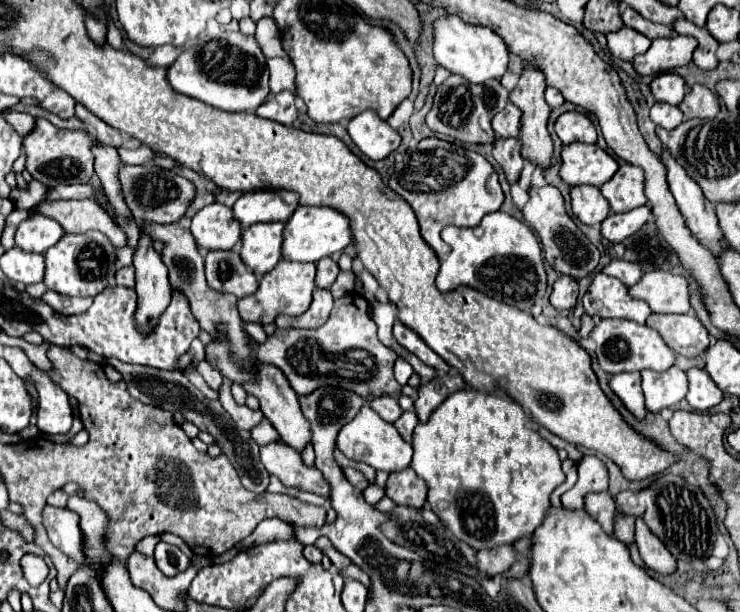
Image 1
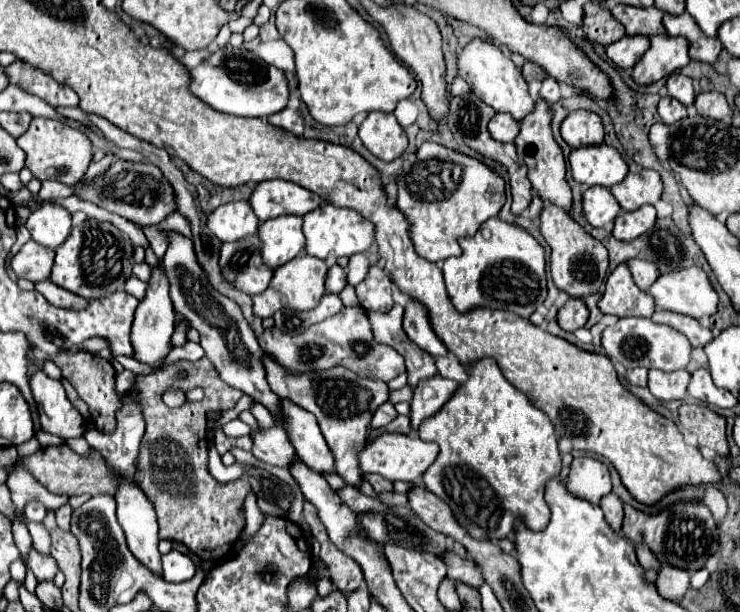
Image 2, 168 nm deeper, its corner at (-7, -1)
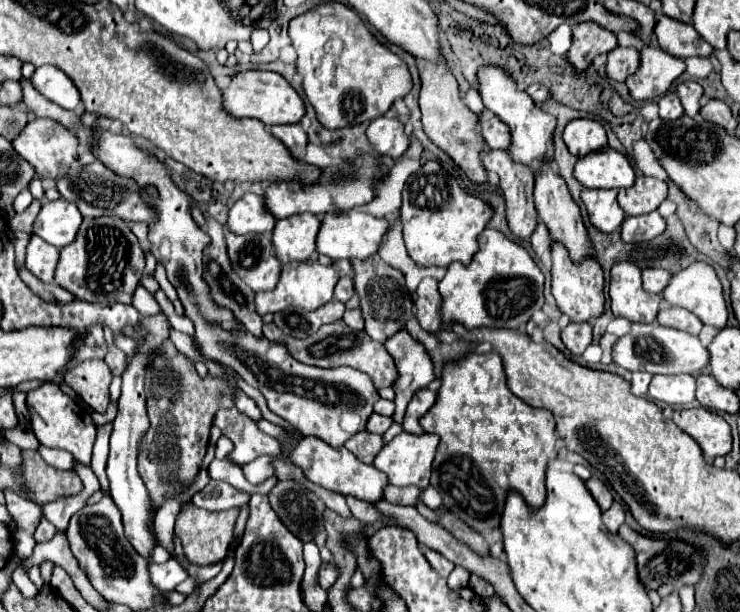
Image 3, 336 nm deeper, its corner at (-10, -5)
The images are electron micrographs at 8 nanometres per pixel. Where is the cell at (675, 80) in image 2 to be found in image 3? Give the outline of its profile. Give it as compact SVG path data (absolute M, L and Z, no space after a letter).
M686 81L686 83L680 83L678 89L676 89L682 105L684 105L684 113L694 117L698 115L700 111L700 97L702 97L702 87L694 81Z

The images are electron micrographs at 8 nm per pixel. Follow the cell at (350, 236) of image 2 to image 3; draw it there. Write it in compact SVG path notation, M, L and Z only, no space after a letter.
M350 209L348 213L334 213L322 217L322 227L318 231L316 251L322 255L328 255L332 259L368 259L378 251L378 245L382 237L386 235L390 223L386 219L372 217L370 213Z

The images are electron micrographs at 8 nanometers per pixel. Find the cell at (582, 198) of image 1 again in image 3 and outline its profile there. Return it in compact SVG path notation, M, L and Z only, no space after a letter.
M584 189L580 195L582 203L586 205L590 223L602 233L612 233L626 217L616 201L616 195L616 189Z

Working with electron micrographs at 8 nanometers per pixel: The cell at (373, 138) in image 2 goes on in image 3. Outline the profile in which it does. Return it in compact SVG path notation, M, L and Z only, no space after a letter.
M378 117L368 125L366 131L372 147L386 157L398 159L406 153L410 145L410 137L404 133L404 125L394 117Z

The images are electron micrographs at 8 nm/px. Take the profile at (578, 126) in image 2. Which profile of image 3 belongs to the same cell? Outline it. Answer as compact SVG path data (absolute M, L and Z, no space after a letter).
M574 119L564 129L564 143L572 155L586 157L606 147L606 129L592 119Z

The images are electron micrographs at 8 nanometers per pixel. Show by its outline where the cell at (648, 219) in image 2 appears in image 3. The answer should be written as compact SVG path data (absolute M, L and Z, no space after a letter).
M658 211L638 217L626 217L622 223L622 239L626 243L640 243L658 237L660 233L664 233L664 229L666 229L666 221Z

